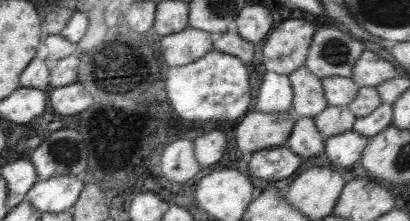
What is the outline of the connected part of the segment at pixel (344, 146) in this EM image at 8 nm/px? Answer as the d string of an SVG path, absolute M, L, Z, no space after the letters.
M354 129L330 136L325 141L326 159L332 159L334 165L344 167L359 165L368 140Z

